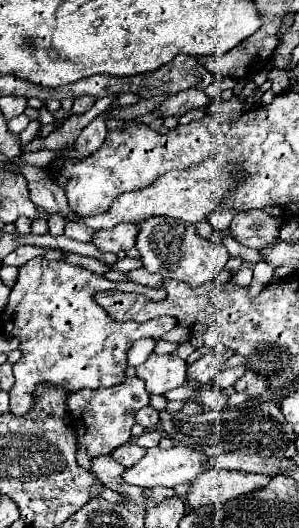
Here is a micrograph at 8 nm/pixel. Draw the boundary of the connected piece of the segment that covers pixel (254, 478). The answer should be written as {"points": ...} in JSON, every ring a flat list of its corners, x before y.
{"points":[[207,470,191,484,187,492,187,502,191,508,215,506,229,502,233,498,245,496,249,492,261,490,271,482,271,476,233,472,233,470]]}

